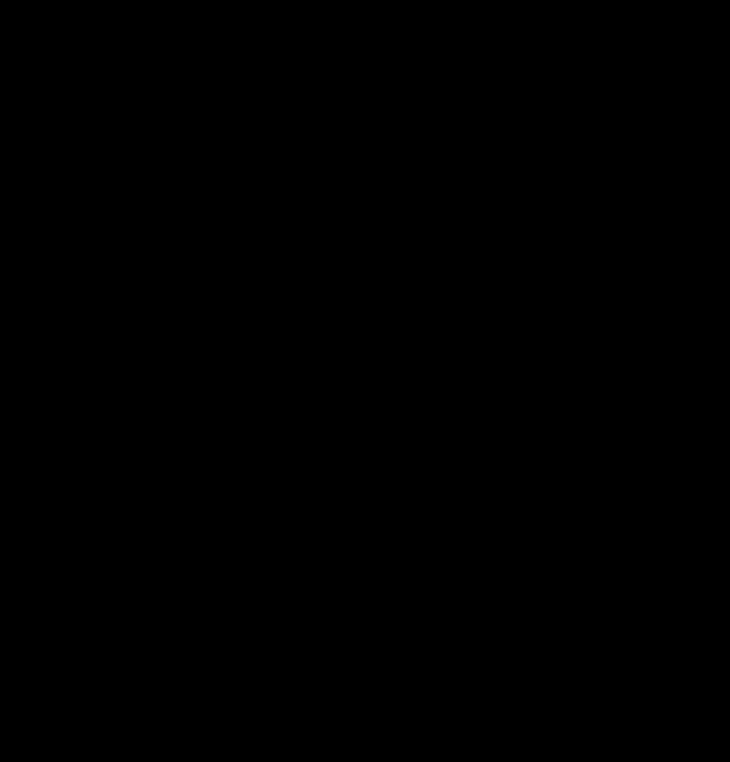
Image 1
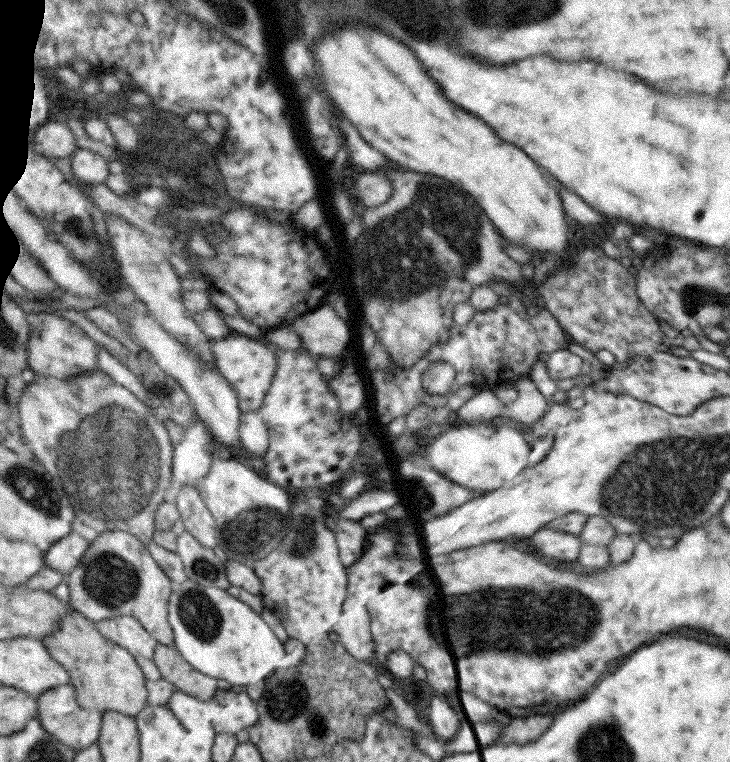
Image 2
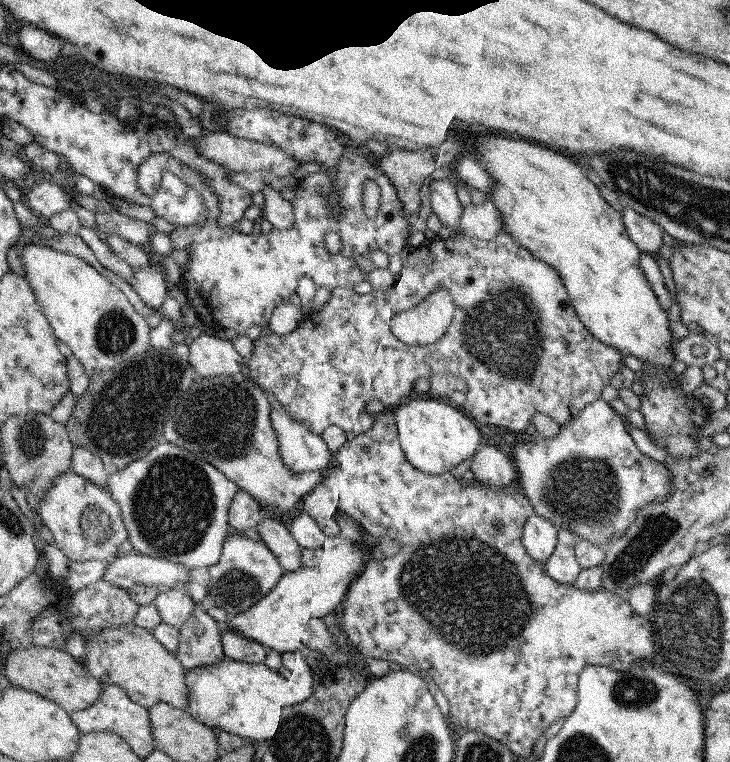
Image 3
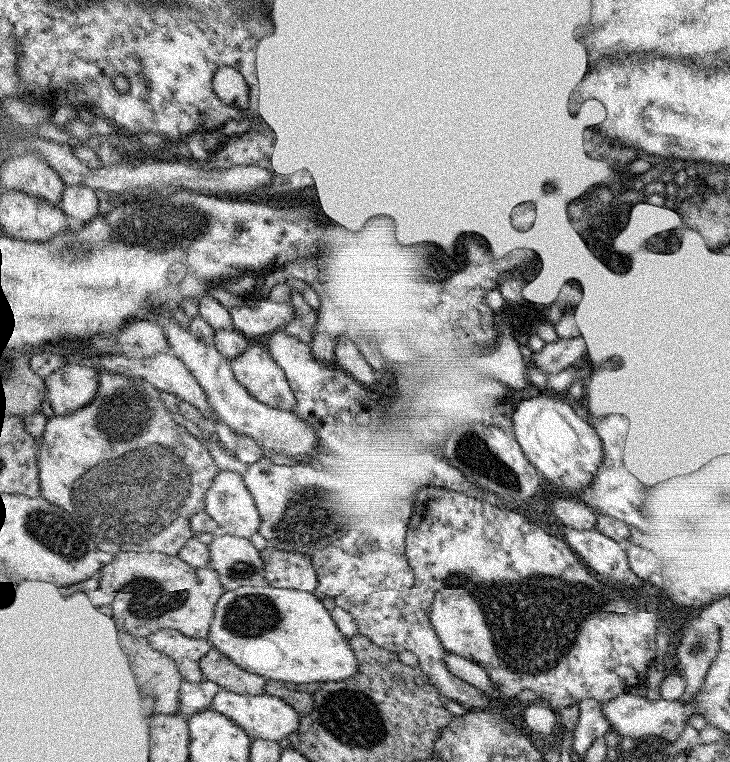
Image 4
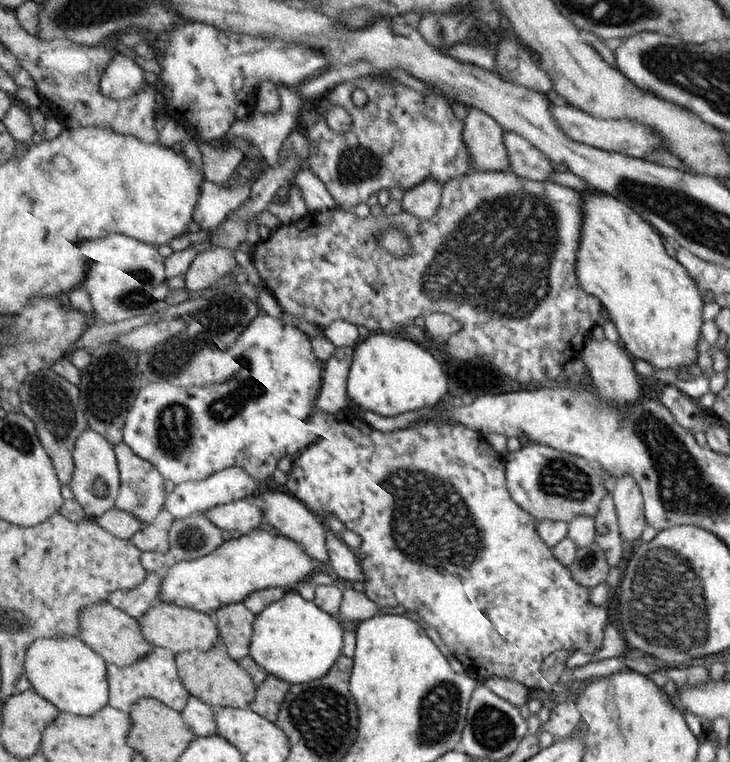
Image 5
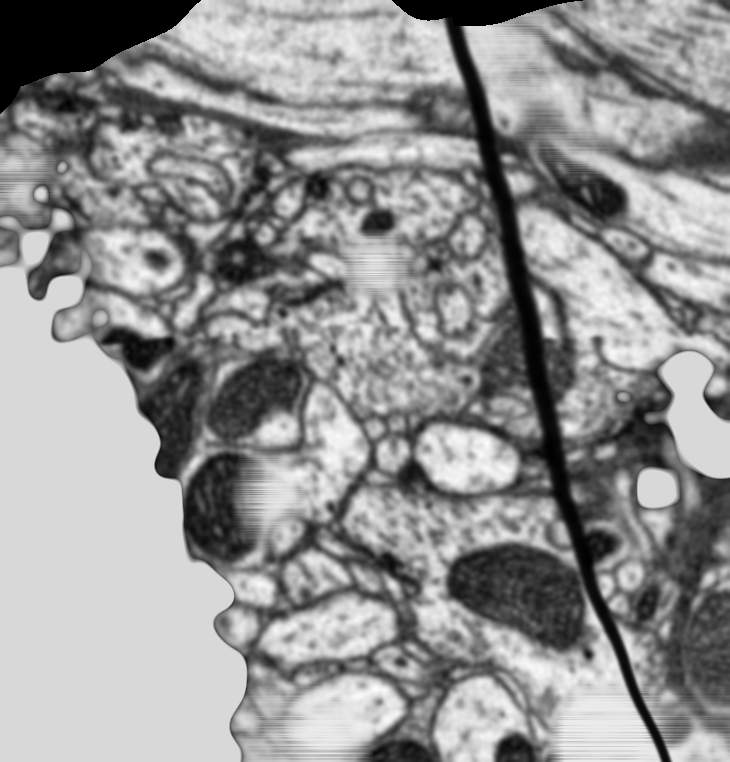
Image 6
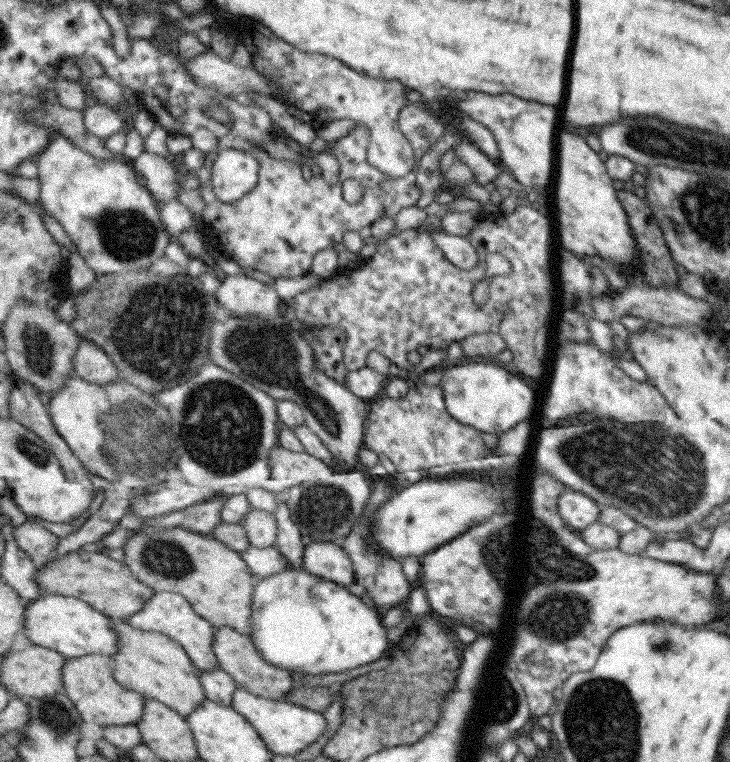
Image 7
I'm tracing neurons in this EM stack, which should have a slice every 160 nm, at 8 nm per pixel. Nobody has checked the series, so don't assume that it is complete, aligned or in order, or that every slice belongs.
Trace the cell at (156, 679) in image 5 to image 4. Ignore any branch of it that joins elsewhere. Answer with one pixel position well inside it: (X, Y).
(191, 653)

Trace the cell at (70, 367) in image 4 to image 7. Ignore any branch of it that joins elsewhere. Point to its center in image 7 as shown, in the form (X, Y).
(94, 364)

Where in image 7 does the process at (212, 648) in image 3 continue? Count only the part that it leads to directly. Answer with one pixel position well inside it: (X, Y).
(291, 541)

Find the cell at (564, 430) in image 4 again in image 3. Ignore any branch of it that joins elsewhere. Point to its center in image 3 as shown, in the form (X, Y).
(435, 436)

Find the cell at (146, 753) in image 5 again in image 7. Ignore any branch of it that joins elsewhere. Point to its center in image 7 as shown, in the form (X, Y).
(156, 666)

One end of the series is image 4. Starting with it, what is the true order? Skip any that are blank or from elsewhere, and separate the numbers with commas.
4, 2, 7, 3, 6, 5

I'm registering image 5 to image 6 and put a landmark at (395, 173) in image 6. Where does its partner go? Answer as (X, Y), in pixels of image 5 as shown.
(372, 110)

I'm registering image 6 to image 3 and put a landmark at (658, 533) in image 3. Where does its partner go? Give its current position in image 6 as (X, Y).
(704, 533)

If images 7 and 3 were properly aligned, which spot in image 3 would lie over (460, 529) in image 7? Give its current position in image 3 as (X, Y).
(381, 569)

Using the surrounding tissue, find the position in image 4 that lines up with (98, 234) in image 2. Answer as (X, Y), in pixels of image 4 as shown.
(107, 275)

